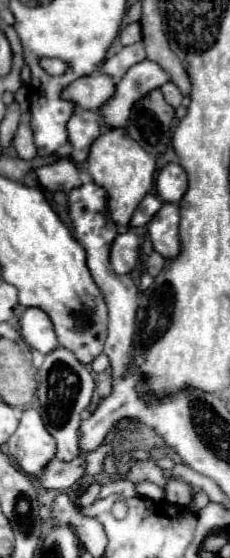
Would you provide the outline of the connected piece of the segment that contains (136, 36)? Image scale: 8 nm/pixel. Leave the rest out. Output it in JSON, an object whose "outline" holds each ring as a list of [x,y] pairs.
{"outline":[[[130,23],[120,31],[120,43],[122,45],[132,45],[142,41],[142,31],[140,31],[140,23]]]}

